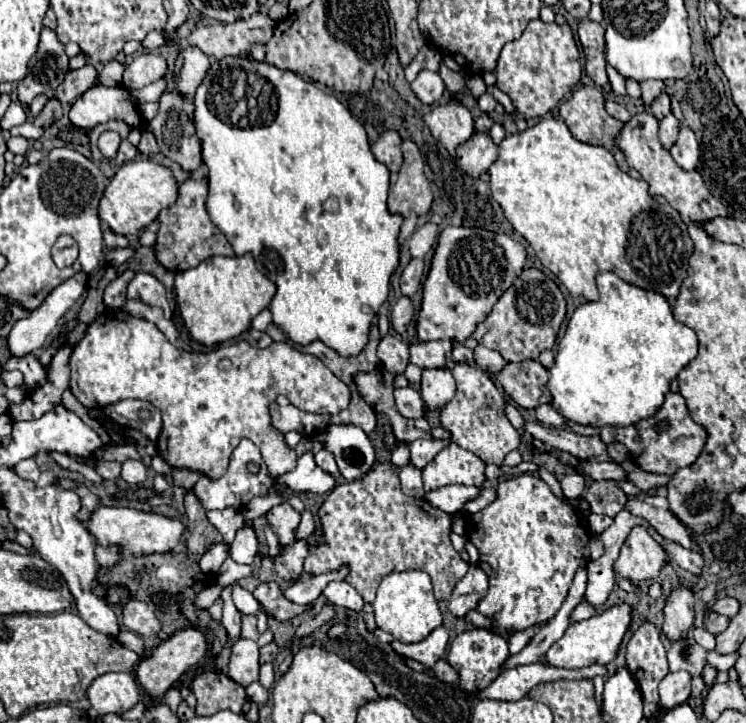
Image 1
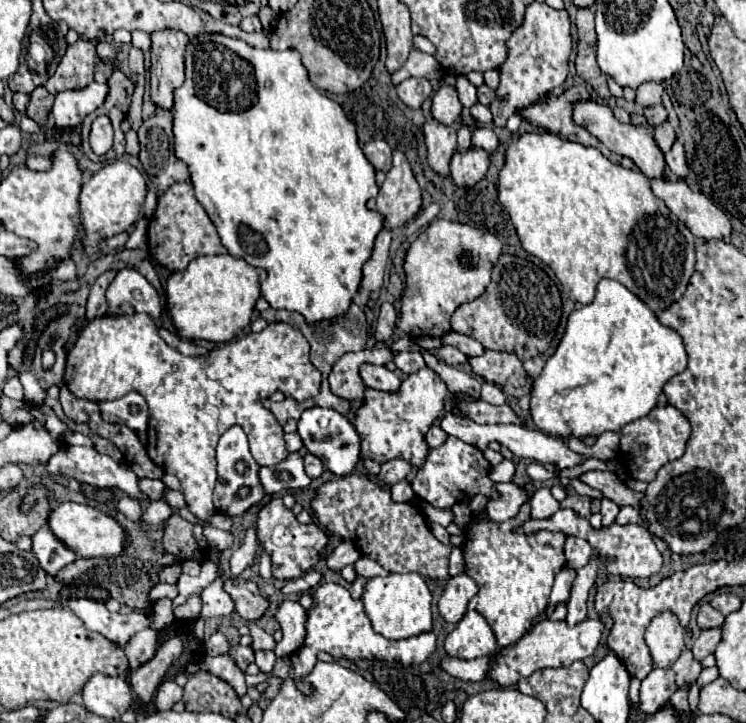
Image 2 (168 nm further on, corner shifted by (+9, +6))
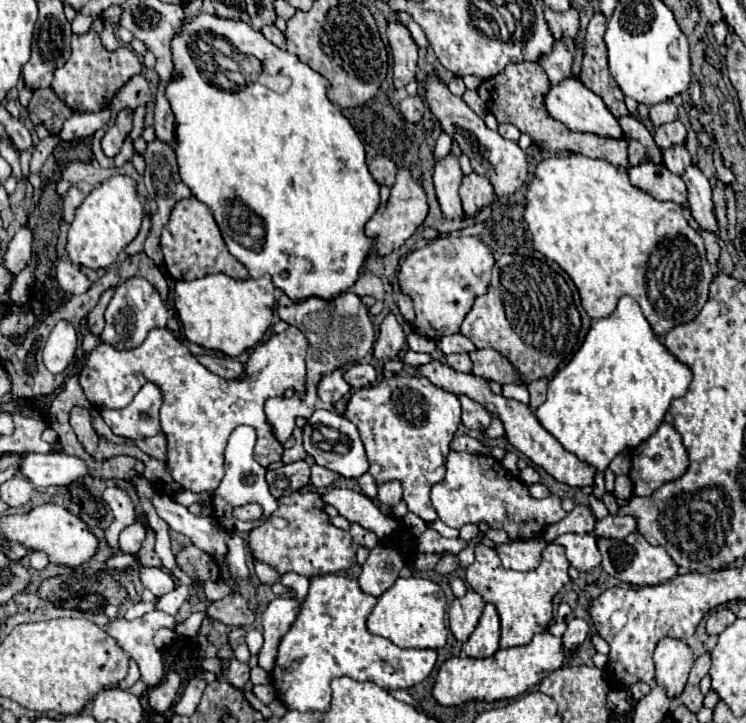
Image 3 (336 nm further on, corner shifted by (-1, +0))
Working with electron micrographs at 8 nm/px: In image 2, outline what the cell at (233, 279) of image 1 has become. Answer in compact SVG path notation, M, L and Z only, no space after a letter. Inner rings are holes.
M198 256L186 270L174 272L167 280L168 310L178 334L188 340L228 342L250 324L264 280L264 270L250 266L238 256Z

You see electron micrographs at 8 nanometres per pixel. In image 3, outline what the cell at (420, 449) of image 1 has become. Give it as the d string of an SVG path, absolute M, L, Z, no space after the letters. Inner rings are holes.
M396 480L390 482L390 484L382 484L382 486L378 488L378 502L380 502L382 506L386 506L384 510L394 508L400 500L402 500L402 484L398 484Z

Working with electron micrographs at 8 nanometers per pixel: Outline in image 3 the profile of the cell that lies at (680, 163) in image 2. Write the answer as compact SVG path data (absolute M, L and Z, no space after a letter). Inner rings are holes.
M690 166L682 176L686 188L688 188L688 206L692 218L698 222L700 230L718 232L718 220L714 216L714 204L712 204L712 188L708 178L700 172L698 166Z

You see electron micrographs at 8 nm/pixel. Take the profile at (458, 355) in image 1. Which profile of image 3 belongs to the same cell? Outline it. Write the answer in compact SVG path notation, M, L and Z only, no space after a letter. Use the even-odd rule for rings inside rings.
M450 354L450 356L446 356L446 360L448 360L448 366L452 366L458 372L472 372L468 354Z

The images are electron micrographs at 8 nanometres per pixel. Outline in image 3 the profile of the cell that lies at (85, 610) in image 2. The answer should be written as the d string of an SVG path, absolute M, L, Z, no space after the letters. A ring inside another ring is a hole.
M152 610L144 614L142 618L136 618L132 622L128 620L114 620L106 626L106 632L118 640L118 644L138 662L142 682L146 688L154 688L164 680L164 664L162 654L154 646L152 638L158 628L174 628L176 622L172 616Z

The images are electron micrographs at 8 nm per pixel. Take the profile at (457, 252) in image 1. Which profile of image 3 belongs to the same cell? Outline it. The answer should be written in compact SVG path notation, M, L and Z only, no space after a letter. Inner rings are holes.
M476 236L466 238L438 238L428 242L424 248L410 252L400 264L398 284L404 294L414 302L416 320L412 322L414 332L438 340L448 334L456 334L474 300L488 290L494 256L490 248Z

